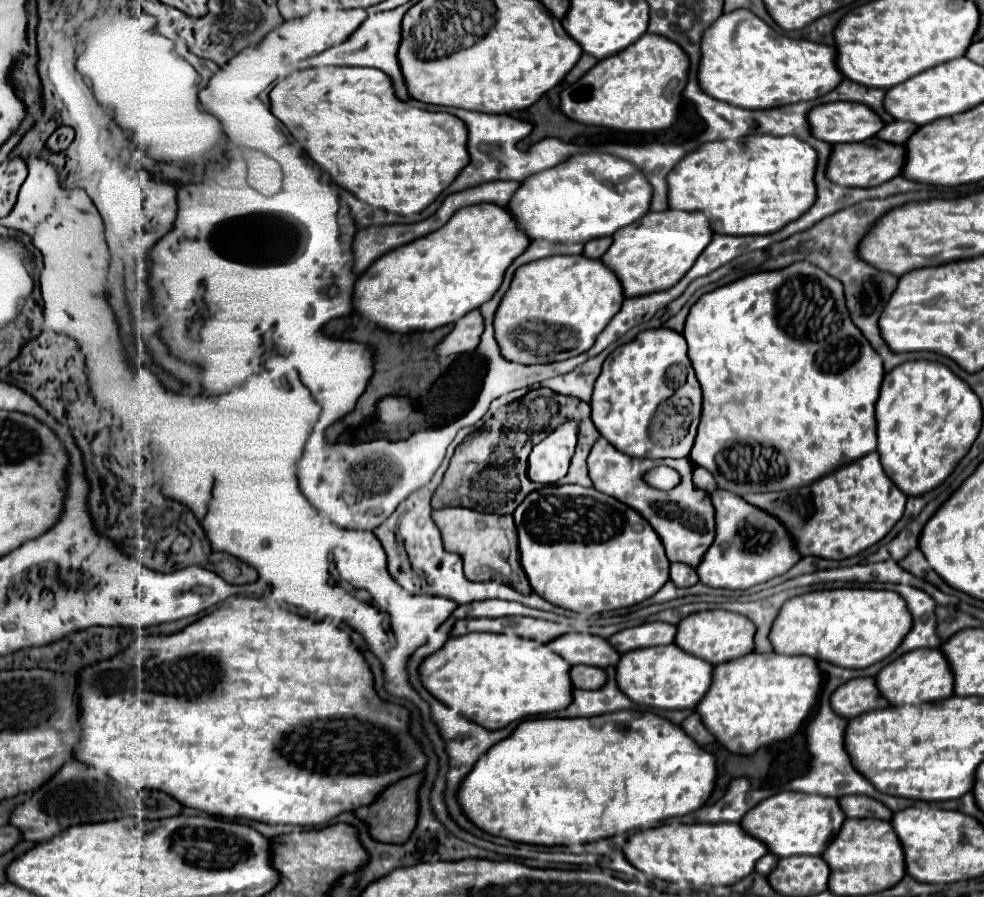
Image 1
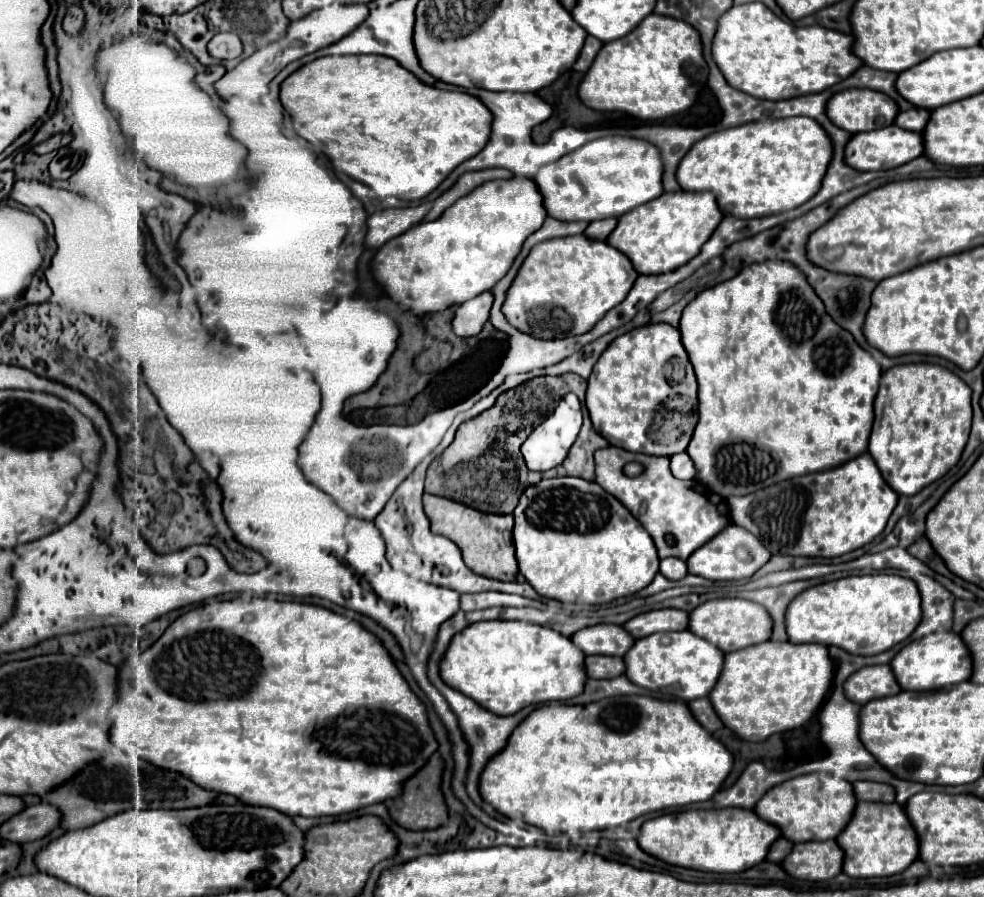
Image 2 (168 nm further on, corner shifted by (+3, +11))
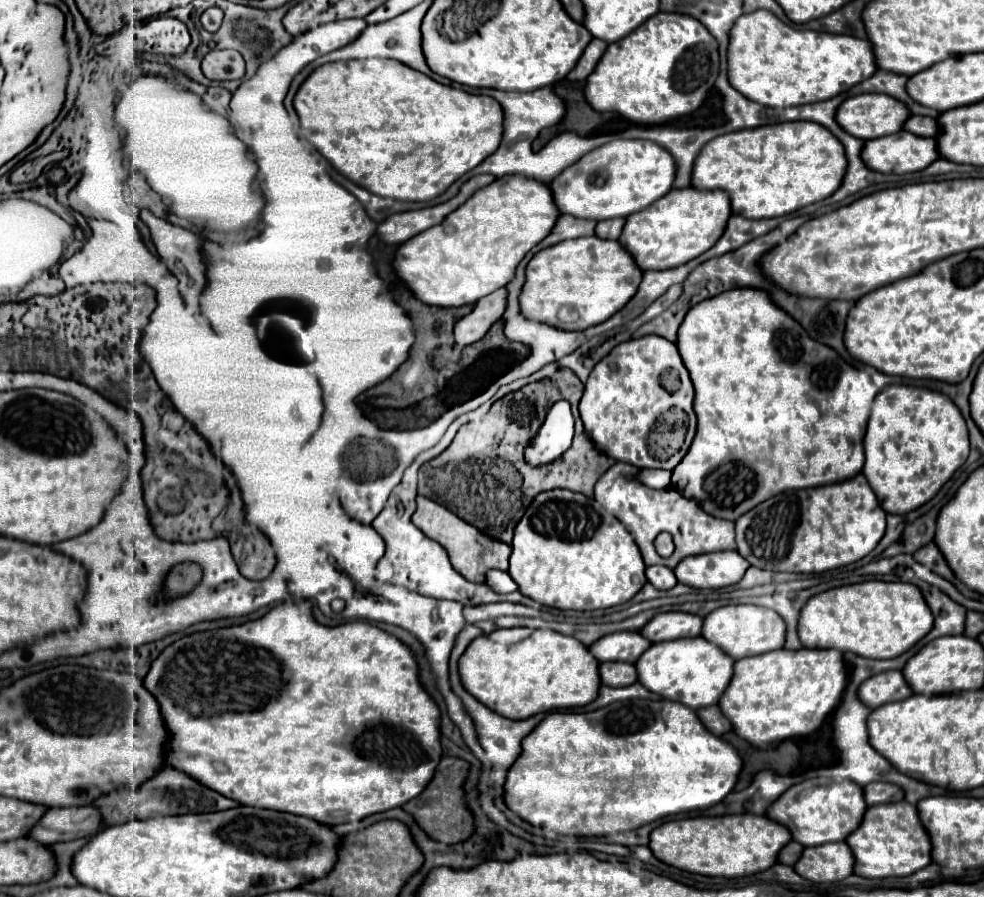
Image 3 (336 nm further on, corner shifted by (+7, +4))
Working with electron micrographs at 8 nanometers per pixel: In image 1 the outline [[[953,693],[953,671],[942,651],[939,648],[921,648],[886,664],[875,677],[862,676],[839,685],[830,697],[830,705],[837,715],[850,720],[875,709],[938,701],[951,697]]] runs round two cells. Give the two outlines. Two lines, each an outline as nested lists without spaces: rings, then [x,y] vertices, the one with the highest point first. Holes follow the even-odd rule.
[[[921,648],[905,653],[886,664],[875,676],[876,685],[890,706],[922,704],[951,697],[954,693],[953,671],[939,648]]]
[[[858,677],[838,686],[830,697],[834,712],[846,720],[862,713],[889,707],[887,699],[880,693],[875,677]]]

